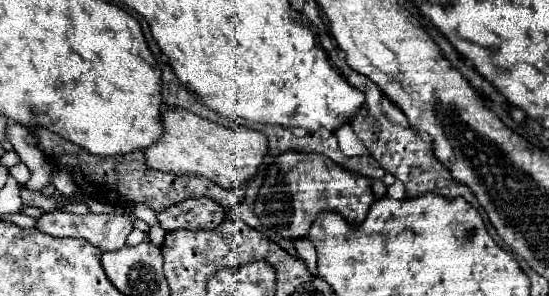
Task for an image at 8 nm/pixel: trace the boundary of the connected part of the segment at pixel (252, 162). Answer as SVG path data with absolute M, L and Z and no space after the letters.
M169 107L161 113L163 135L159 141L145 149L145 163L151 169L167 173L191 173L211 179L213 183L235 189L245 187L245 183L255 175L261 165L263 153L267 153L267 137L261 131L223 127L207 121L183 107Z

